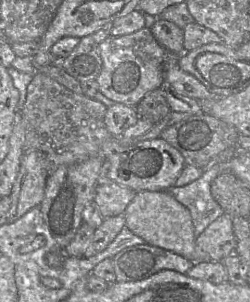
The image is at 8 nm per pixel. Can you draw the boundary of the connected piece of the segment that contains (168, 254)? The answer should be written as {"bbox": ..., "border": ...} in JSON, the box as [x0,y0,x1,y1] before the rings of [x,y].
{"bbox":[111,243,194,282],"border":[[[146,243],[126,247],[111,260],[118,282],[142,280],[161,270],[185,274],[194,264],[172,251]]]}

